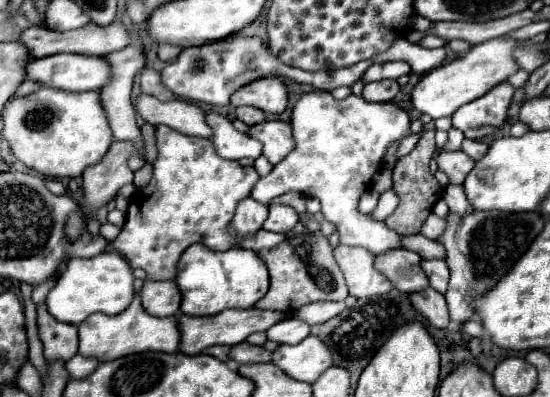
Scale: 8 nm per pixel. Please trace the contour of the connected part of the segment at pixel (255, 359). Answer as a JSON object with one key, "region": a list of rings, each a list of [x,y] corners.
{"region":[[[242,341],[242,343],[230,347],[228,357],[230,357],[230,361],[232,361],[234,365],[268,363],[268,359],[270,359],[270,351],[264,351],[262,347],[254,347],[254,345],[248,345],[246,341]]]}

